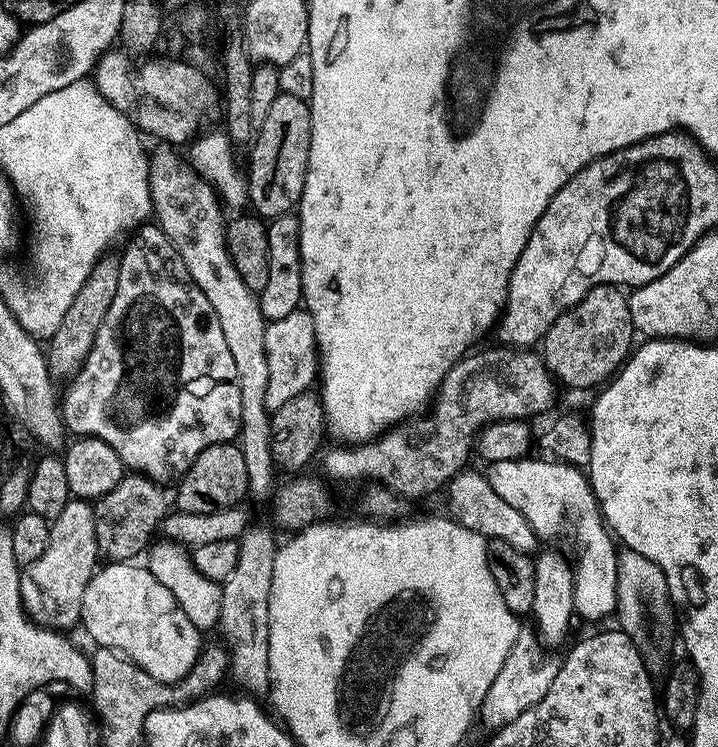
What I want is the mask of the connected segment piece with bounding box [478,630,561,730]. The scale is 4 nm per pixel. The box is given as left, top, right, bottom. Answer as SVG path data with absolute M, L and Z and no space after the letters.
M520 631L506 662L502 662L502 670L498 670L498 678L490 682L490 690L486 690L486 698L480 703L478 720L479 723L484 723L488 730L504 728L510 722L514 722L518 714L542 702L542 698L546 698L546 690L550 690L558 674L561 661L544 660L543 654L540 653L540 644L536 641L537 633L533 632Z

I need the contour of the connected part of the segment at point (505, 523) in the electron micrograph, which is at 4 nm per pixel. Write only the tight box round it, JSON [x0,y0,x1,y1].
[446,468,538,552]

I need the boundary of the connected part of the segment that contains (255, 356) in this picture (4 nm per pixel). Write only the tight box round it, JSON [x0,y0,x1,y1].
[148,146,278,500]

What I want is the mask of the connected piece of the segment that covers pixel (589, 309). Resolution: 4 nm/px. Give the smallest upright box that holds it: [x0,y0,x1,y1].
[542,284,634,388]

